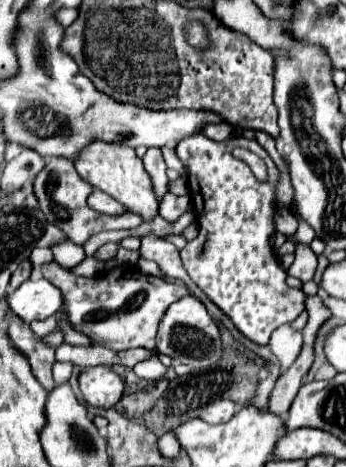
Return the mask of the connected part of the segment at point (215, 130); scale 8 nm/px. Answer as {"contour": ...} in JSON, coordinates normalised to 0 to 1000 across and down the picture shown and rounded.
{"contour":[[[642,259],[642,263],[630,263],[630,268],[595,268],[584,285],[590,285],[595,293],[607,293],[613,302],[647,302],[647,298],[671,293],[671,285],[682,285],[682,281],[676,281],[671,268],[659,268],[659,263]]]}

